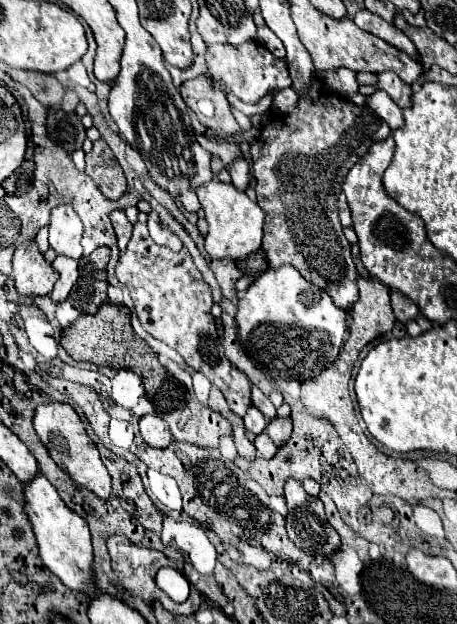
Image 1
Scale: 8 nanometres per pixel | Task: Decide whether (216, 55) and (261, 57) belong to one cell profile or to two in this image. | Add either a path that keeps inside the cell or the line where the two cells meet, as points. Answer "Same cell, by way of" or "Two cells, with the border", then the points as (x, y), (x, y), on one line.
Same cell, by way of (240, 64)

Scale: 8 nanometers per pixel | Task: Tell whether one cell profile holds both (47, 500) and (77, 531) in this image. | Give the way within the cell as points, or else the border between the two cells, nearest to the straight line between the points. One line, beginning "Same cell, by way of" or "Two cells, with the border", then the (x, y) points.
Same cell, by way of (43, 511)

